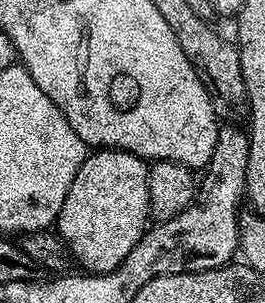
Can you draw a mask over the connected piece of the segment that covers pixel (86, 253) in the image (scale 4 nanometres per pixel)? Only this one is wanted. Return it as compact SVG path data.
M105 147L87 155L76 171L64 207L60 207L56 232L86 273L107 273L120 267L128 251L140 243L152 221L149 174L150 165L135 153Z

